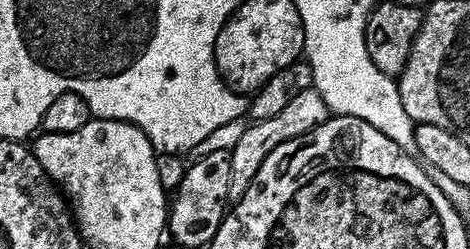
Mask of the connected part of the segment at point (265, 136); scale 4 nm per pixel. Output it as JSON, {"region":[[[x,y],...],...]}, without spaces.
{"region":[[[311,87],[300,91],[300,95],[295,95],[278,114],[272,115],[272,119],[247,124],[236,145],[230,148],[230,158],[232,159],[231,198],[240,198],[244,195],[244,191],[248,191],[248,183],[252,183],[256,171],[260,171],[260,163],[264,163],[264,159],[268,159],[268,155],[272,155],[272,151],[276,151],[276,147],[280,147],[280,143],[284,143],[288,139],[296,139],[300,135],[312,131],[316,126],[322,125],[327,116],[328,110],[324,99],[318,94],[317,89]]]}

